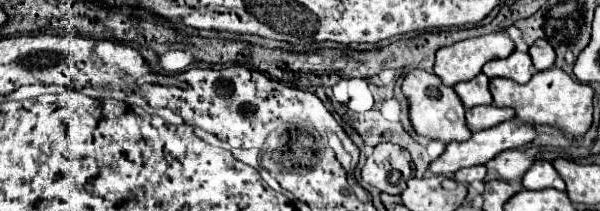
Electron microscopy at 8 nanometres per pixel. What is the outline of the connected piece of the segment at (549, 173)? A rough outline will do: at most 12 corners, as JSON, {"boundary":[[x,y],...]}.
{"boundary":[[536,159],[522,179],[524,189],[566,191],[552,163]]}

